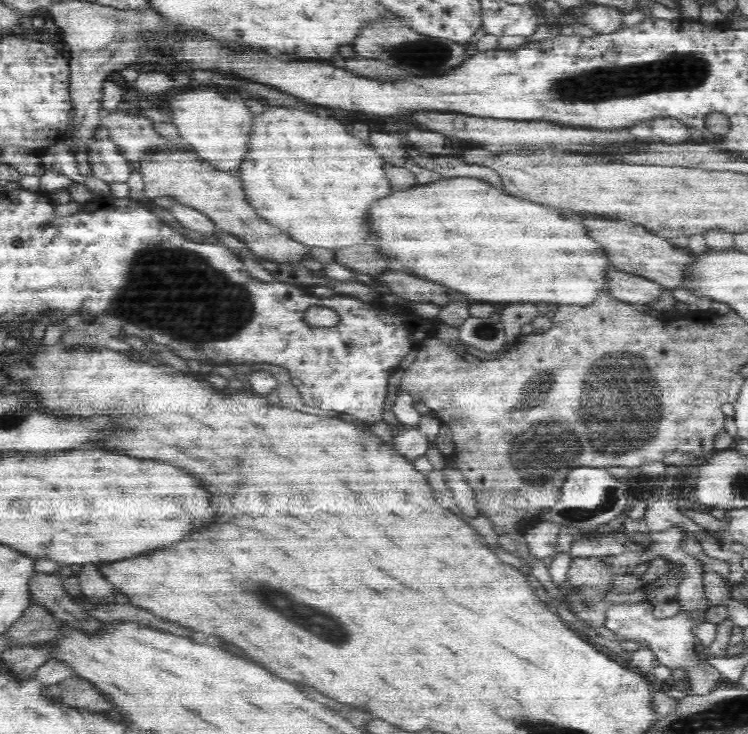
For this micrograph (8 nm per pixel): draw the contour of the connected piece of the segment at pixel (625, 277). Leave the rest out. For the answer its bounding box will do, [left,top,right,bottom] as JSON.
[604,269,660,304]

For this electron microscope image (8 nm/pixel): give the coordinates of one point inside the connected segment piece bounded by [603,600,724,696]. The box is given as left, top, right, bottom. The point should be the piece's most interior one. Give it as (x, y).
(672, 643)

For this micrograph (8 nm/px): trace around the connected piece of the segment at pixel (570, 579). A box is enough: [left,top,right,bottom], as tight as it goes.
[566,557,613,604]

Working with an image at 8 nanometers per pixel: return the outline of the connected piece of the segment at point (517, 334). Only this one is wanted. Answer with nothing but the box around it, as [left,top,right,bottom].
[498,302,538,346]

